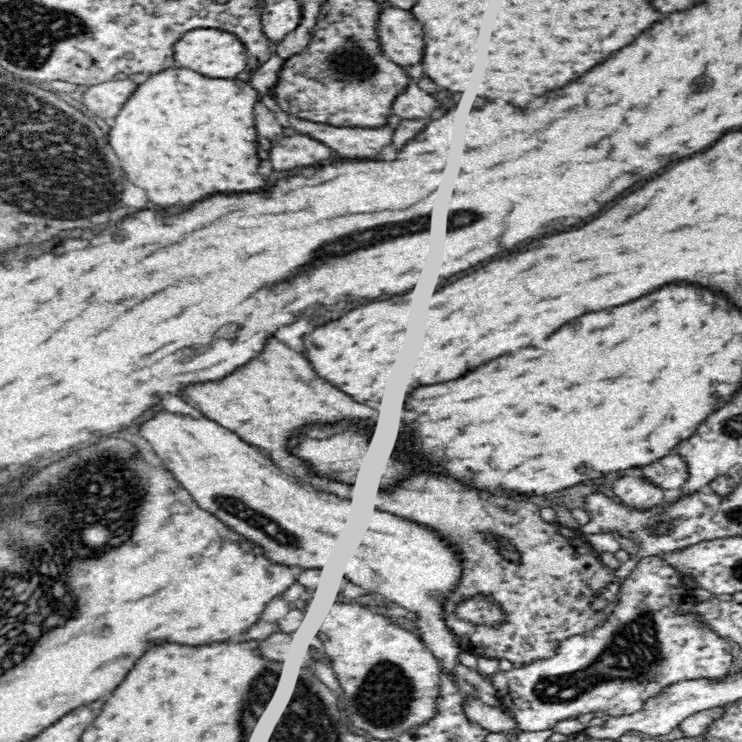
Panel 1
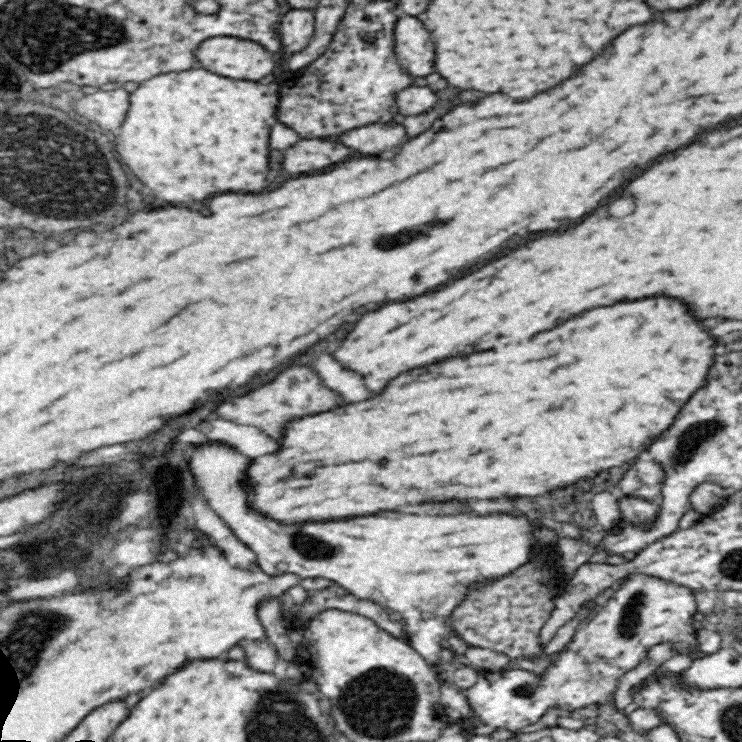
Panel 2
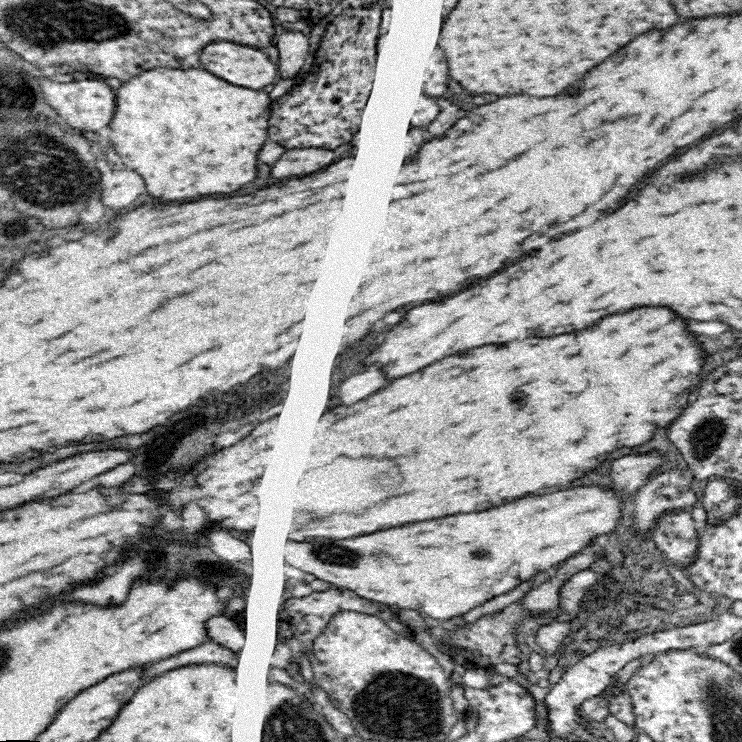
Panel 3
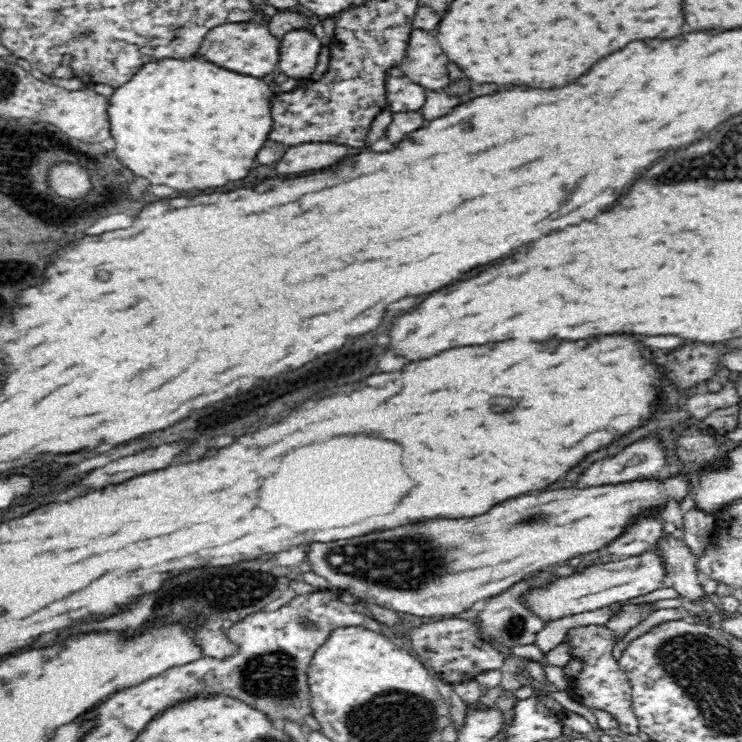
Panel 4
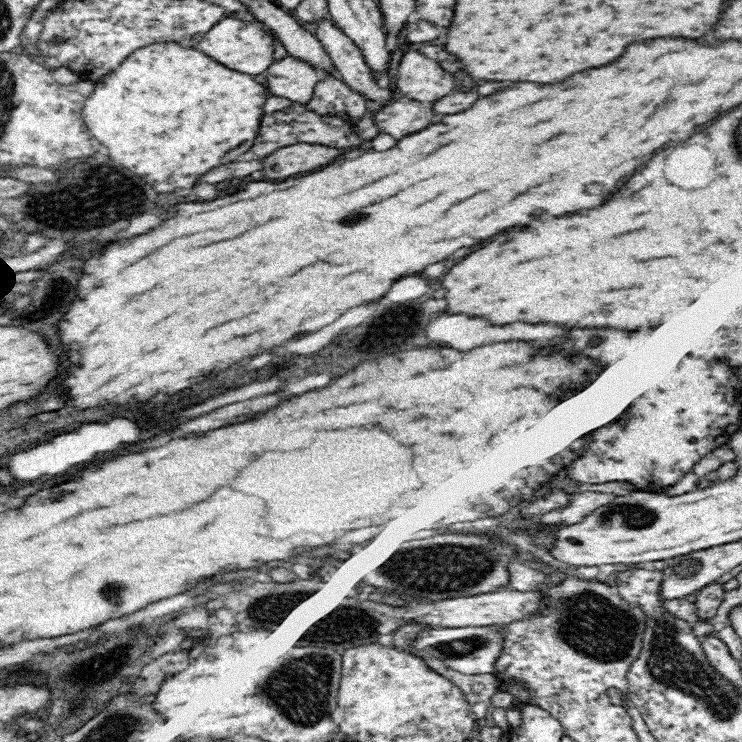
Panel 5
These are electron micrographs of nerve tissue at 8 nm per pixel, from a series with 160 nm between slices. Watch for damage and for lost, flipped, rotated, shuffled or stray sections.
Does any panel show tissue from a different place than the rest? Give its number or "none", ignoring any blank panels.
none

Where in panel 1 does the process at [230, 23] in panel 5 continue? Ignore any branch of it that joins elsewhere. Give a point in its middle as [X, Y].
[213, 54]

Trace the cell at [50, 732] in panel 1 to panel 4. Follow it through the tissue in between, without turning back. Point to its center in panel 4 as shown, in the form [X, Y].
[271, 670]

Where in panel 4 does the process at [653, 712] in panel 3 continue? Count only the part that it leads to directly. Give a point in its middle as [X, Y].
[711, 707]

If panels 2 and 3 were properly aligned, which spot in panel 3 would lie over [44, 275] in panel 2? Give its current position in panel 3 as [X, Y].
[26, 281]

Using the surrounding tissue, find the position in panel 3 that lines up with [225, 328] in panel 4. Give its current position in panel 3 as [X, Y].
[205, 330]

